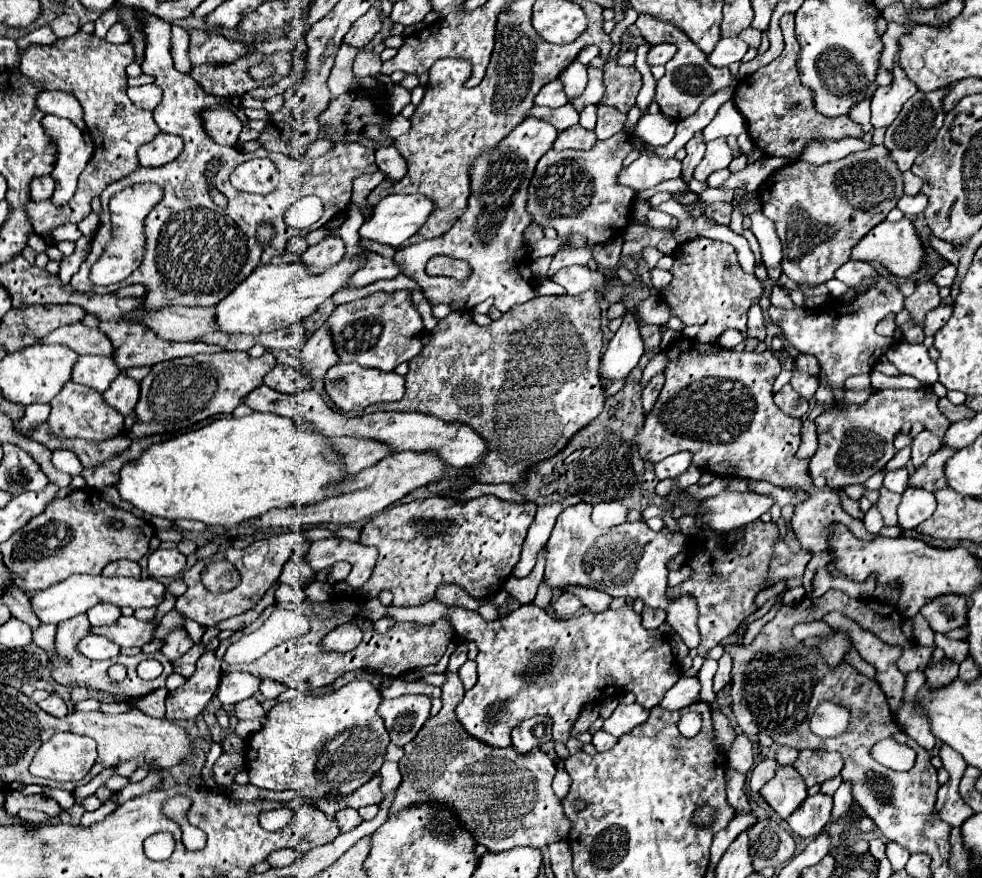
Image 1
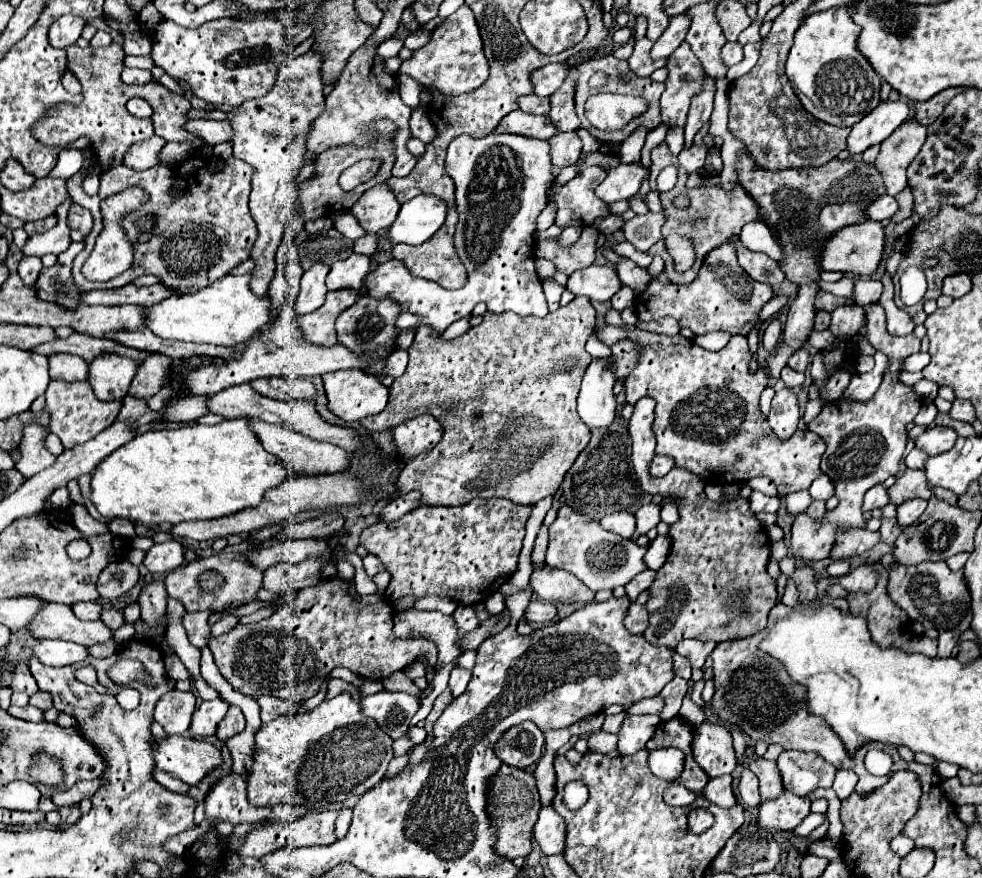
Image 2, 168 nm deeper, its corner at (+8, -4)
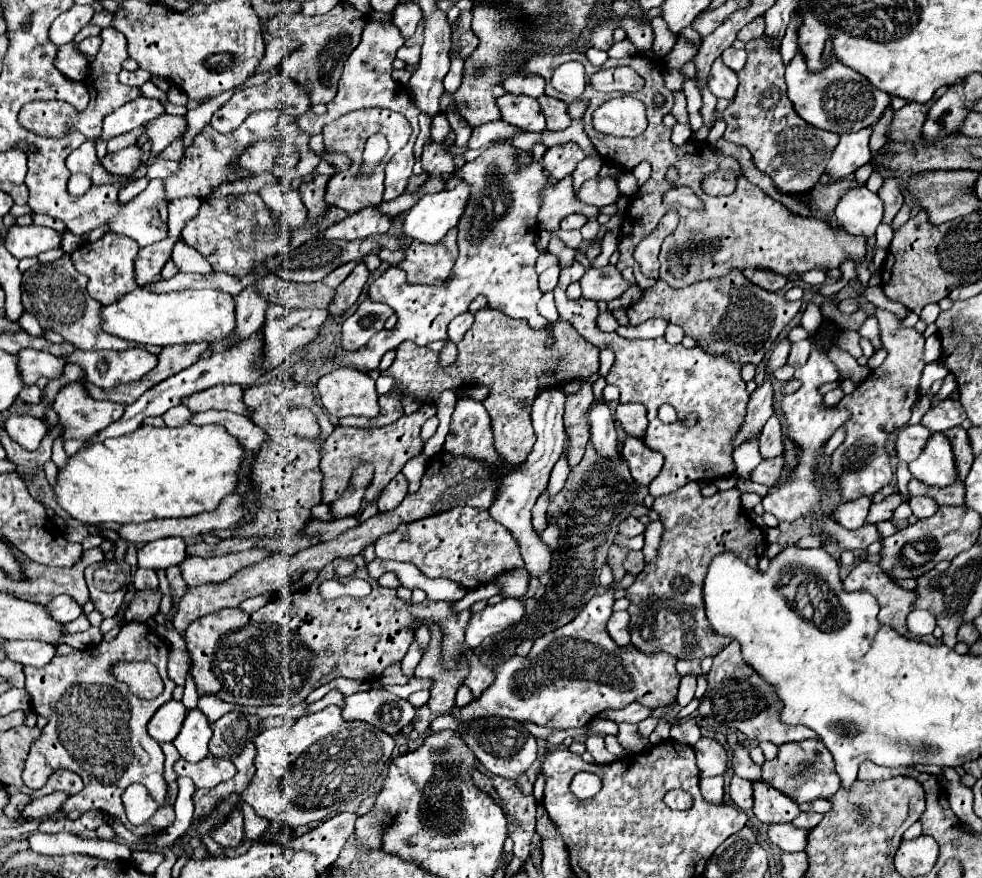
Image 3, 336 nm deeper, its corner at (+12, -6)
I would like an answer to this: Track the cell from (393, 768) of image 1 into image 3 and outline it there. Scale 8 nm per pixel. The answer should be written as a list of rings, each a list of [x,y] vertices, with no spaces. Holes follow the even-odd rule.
[[[502,599],[492,607],[488,605],[482,613],[470,617],[470,623],[466,627],[466,643],[472,649],[478,647],[488,635],[520,623],[520,619],[524,619],[524,611],[526,607],[520,599]]]

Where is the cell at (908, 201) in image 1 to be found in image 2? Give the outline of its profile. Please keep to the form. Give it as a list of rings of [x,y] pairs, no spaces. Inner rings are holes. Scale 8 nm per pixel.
[[[884,195],[884,197],[878,197],[876,201],[872,201],[864,215],[870,219],[870,221],[884,221],[884,219],[890,219],[894,213],[898,211],[898,203],[894,197],[890,195]]]

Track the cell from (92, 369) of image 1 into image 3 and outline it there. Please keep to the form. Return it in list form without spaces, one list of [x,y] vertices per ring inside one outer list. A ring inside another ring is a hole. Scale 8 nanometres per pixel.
[[[36,349],[20,351],[18,359],[18,367],[26,385],[34,385],[38,379],[60,379],[64,375],[64,367],[68,365],[66,359]]]

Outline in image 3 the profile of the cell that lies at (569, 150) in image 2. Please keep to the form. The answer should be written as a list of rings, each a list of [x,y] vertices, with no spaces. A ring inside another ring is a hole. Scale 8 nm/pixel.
[[[568,141],[568,143],[562,143],[562,145],[550,147],[544,153],[542,165],[554,179],[564,179],[566,175],[570,175],[576,169],[576,165],[582,159],[584,159],[582,149],[576,143]]]

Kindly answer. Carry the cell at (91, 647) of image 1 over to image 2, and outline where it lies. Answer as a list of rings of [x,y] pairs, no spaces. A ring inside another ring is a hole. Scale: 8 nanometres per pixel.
[[[38,639],[30,649],[32,649],[32,655],[42,665],[52,665],[52,667],[72,665],[72,663],[84,661],[84,657],[88,657],[86,647],[72,645],[72,643],[60,641],[60,639]]]

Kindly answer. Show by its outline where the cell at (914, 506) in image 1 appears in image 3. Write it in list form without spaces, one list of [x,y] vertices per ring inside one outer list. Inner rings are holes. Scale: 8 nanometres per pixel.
[[[912,497],[908,503],[912,507],[912,513],[918,519],[926,519],[926,517],[934,515],[936,509],[938,509],[938,505],[936,505],[936,501],[932,497]]]

